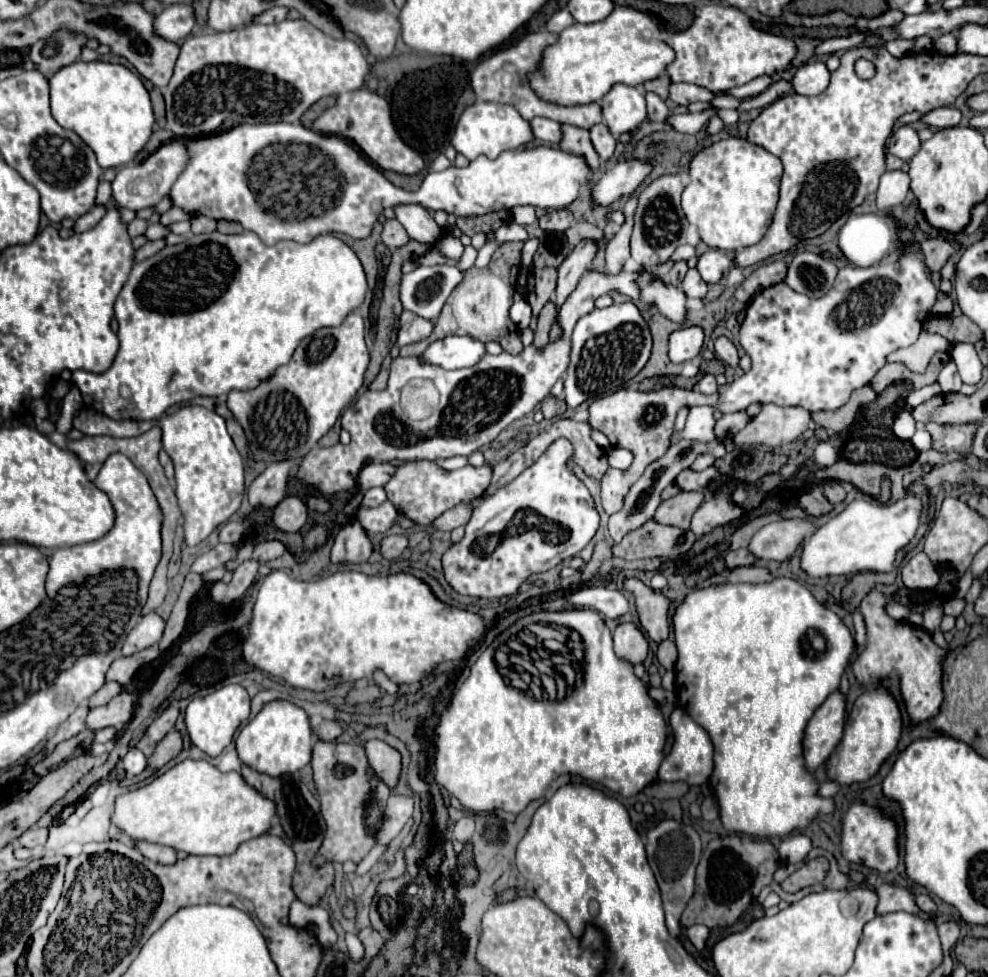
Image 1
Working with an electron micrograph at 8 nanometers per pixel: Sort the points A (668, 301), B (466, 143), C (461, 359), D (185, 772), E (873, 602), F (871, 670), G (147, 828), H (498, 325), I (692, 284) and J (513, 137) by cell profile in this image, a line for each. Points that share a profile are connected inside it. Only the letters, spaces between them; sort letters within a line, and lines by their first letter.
A
B J
C
D G
E F
H
I

